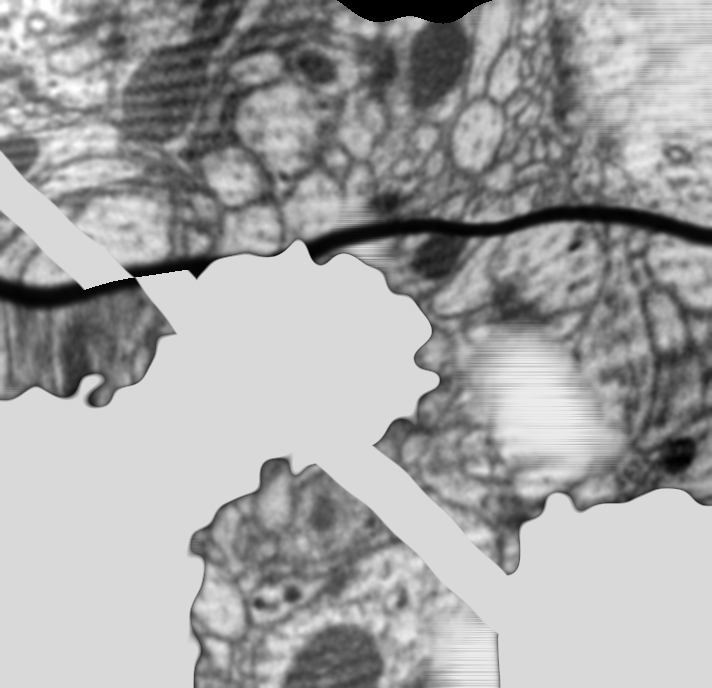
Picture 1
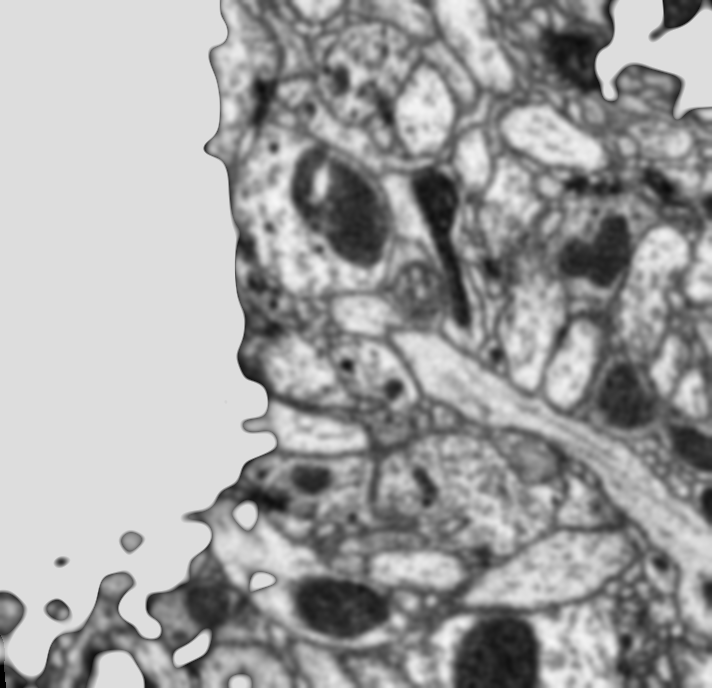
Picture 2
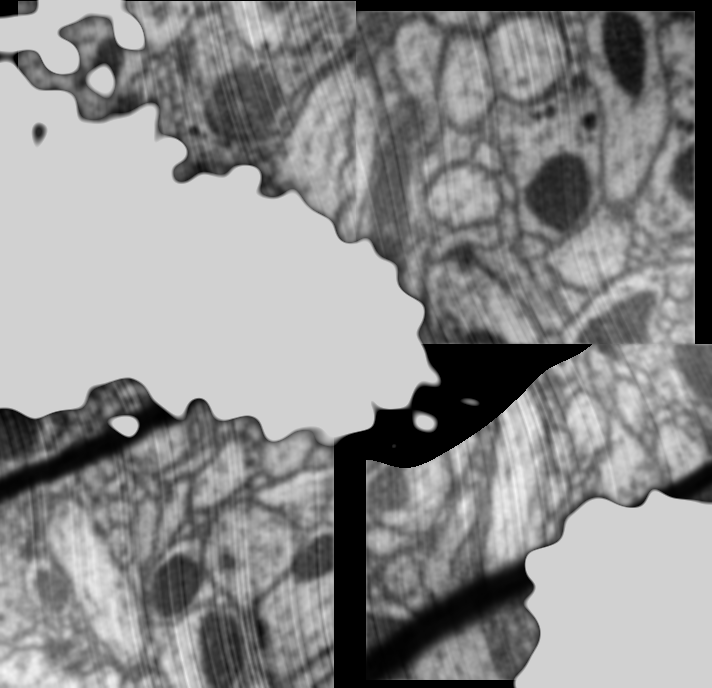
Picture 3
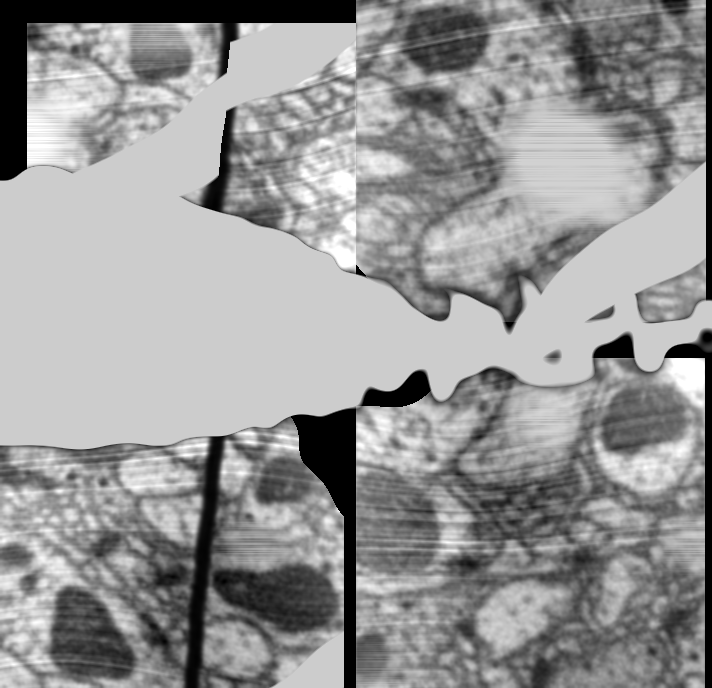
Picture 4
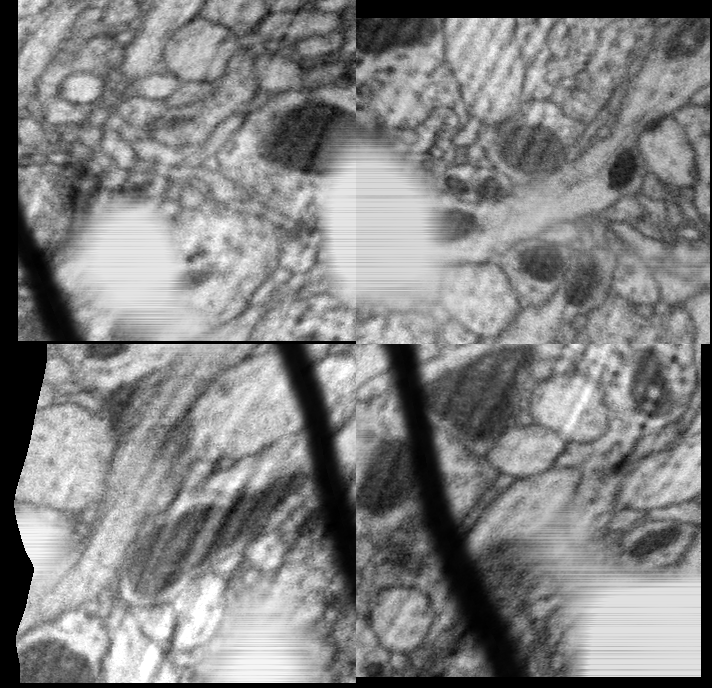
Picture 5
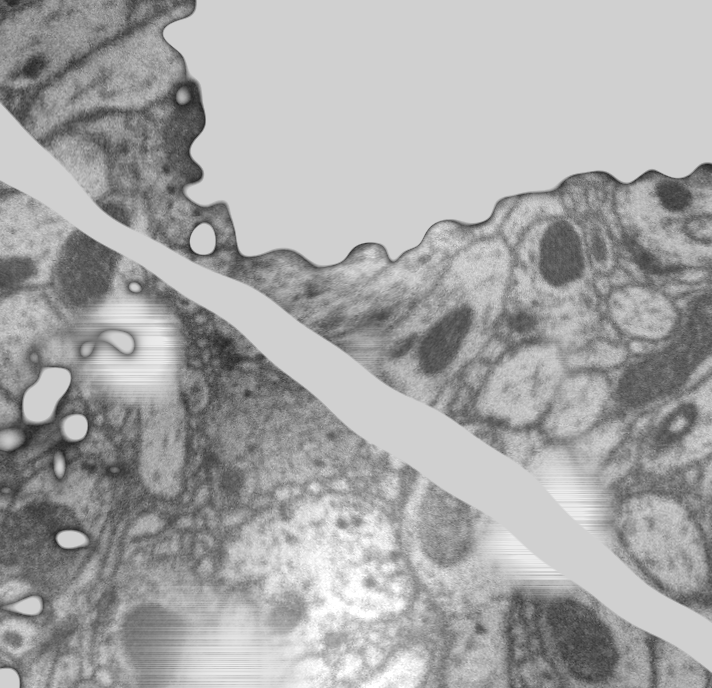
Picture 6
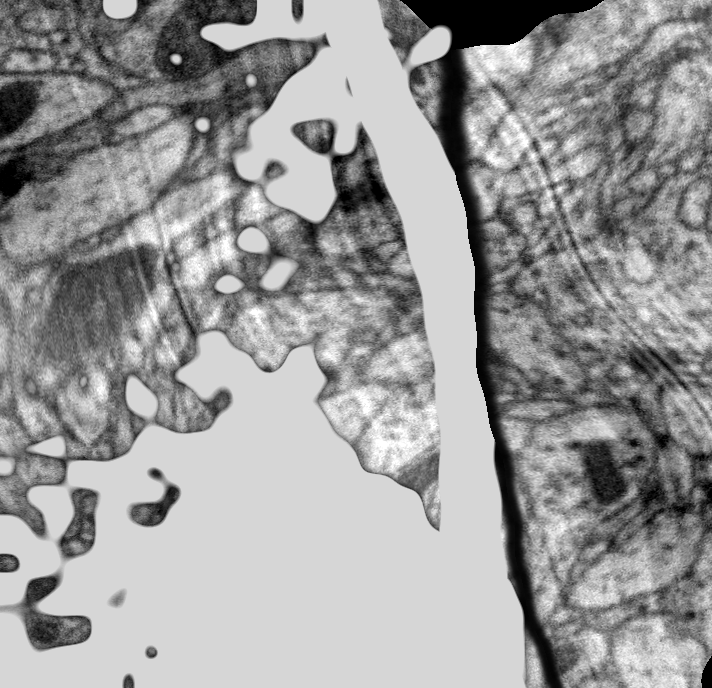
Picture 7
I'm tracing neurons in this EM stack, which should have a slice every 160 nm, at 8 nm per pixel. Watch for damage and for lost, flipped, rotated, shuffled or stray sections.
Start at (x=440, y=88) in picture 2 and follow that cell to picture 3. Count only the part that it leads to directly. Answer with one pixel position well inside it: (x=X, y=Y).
(x=526, y=56)

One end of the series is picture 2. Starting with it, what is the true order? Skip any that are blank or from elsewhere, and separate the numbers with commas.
2, 5, 7, 1, 4, 6, 3

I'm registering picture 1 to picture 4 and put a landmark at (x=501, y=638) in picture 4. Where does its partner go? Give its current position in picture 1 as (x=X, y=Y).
(x=210, y=595)

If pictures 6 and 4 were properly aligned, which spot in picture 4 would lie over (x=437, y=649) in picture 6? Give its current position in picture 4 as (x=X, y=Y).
(x=490, y=192)

